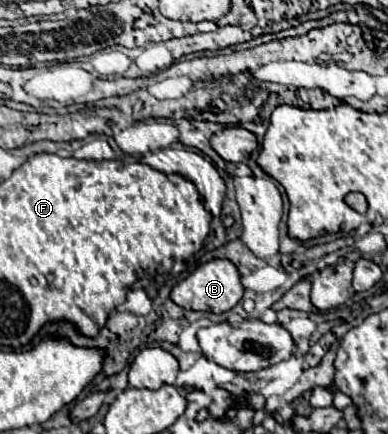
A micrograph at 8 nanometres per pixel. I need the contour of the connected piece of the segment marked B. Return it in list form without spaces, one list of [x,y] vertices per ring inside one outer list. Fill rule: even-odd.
[[[211,260],[203,266],[199,266],[191,276],[187,276],[183,282],[179,282],[171,290],[171,300],[179,304],[185,310],[203,310],[203,312],[227,312],[231,310],[243,296],[243,286],[239,280],[239,272],[233,262],[229,260]]]

